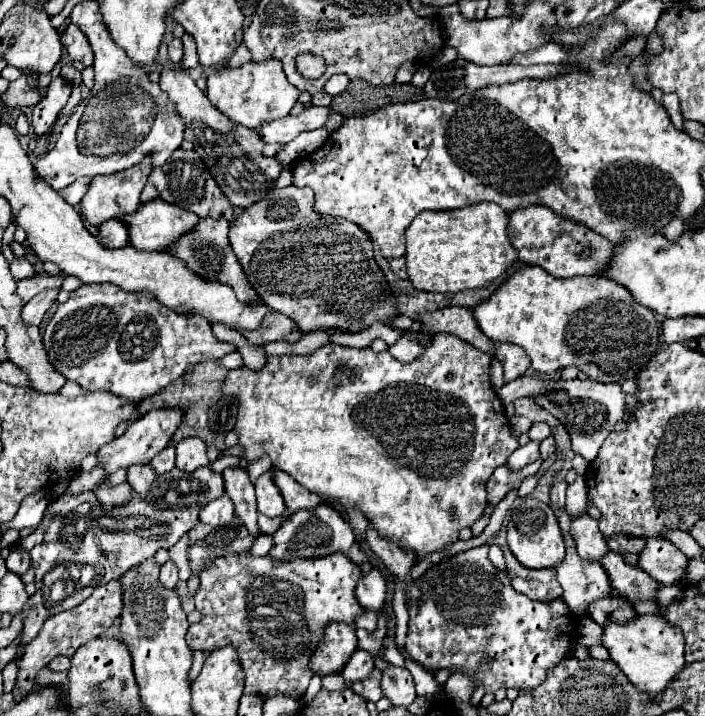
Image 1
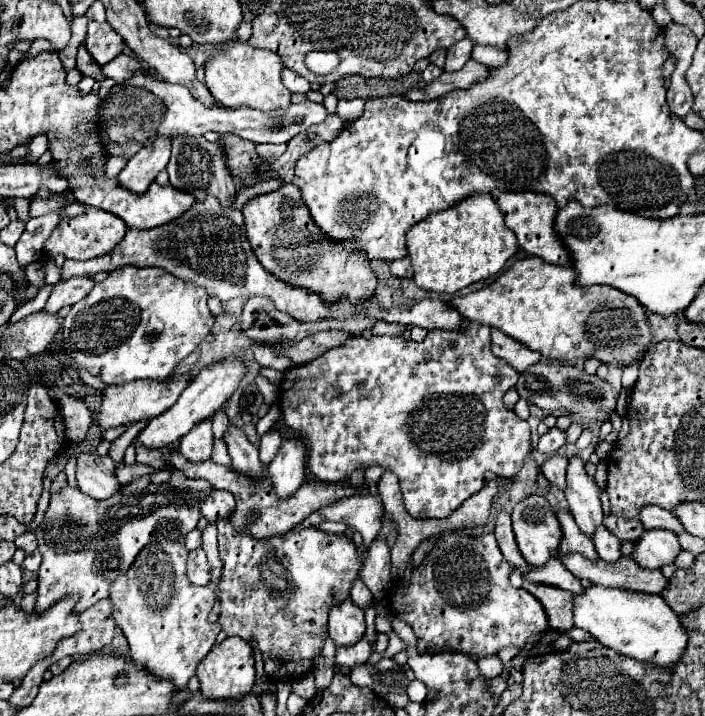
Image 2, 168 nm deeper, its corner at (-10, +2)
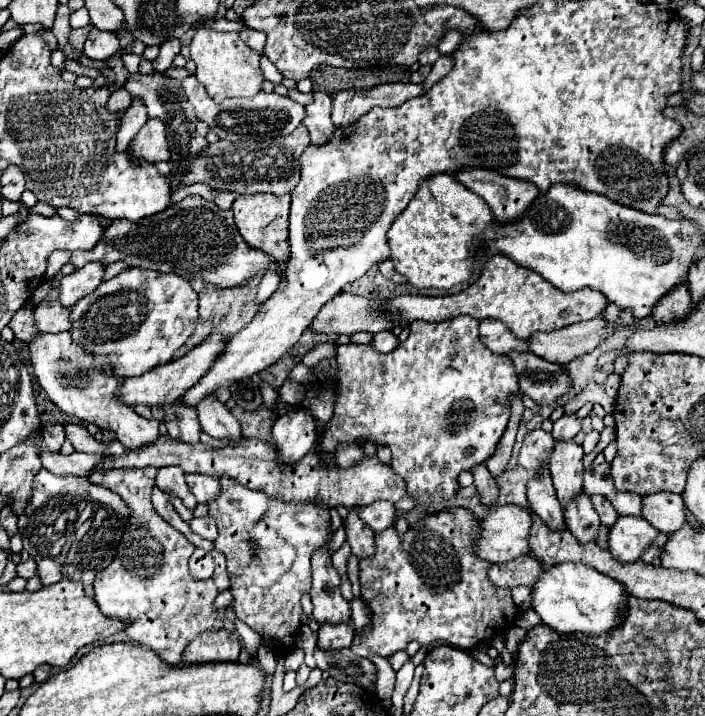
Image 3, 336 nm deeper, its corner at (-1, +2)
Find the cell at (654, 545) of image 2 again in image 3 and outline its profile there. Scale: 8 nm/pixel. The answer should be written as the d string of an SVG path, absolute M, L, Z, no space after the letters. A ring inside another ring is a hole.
M621 516L615 522L615 528L609 530L609 552L619 562L635 562L651 548L657 534L657 528L651 528L645 518Z

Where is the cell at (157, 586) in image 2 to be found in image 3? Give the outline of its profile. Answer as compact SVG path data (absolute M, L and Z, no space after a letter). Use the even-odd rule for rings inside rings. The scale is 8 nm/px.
M119 468L119 470L99 470L95 472L95 476L91 476L91 484L99 484L109 488L111 492L119 494L123 500L127 500L127 504L133 508L133 516L127 522L127 532L123 534L123 540L119 542L119 548L115 552L115 560L103 570L99 572L99 576L95 578L95 602L99 606L99 610L107 616L107 618L115 618L115 620L127 620L125 626L125 634L133 644L139 646L149 646L165 664L179 664L185 646L195 640L195 636L199 636L201 632L207 632L213 628L215 616L217 612L211 608L211 602L215 600L215 596L219 594L213 580L195 580L191 578L189 570L187 570L187 560L191 556L191 552L195 550L195 546L173 526L169 526L151 506L151 488L155 486L155 474L157 468Z

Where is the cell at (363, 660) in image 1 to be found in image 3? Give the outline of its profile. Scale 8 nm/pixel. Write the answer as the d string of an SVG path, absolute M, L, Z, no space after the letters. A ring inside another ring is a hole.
M339 624L339 626L321 626L319 636L317 636L317 648L323 652L329 650L341 650L349 648L355 638L355 630L349 624Z

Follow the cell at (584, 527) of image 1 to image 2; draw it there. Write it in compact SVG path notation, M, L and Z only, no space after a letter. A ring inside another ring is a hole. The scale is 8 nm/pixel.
M572 456L568 462L564 492L570 504L570 512L576 518L576 524L586 536L592 536L596 526L602 524L604 514L600 506L600 488L596 480L586 474L580 456Z

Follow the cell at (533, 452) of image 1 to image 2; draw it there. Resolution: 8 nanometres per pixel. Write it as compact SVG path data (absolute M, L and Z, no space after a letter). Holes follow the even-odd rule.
M550 428L538 442L538 452L540 454L546 454L546 456L552 456L560 450L560 446L566 444L566 432L560 430L560 428Z

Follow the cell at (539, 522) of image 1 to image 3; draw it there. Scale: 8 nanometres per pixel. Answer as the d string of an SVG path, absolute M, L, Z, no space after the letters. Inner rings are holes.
M505 504L489 510L481 520L477 552L489 562L509 562L529 554L529 530L533 512L519 504Z

